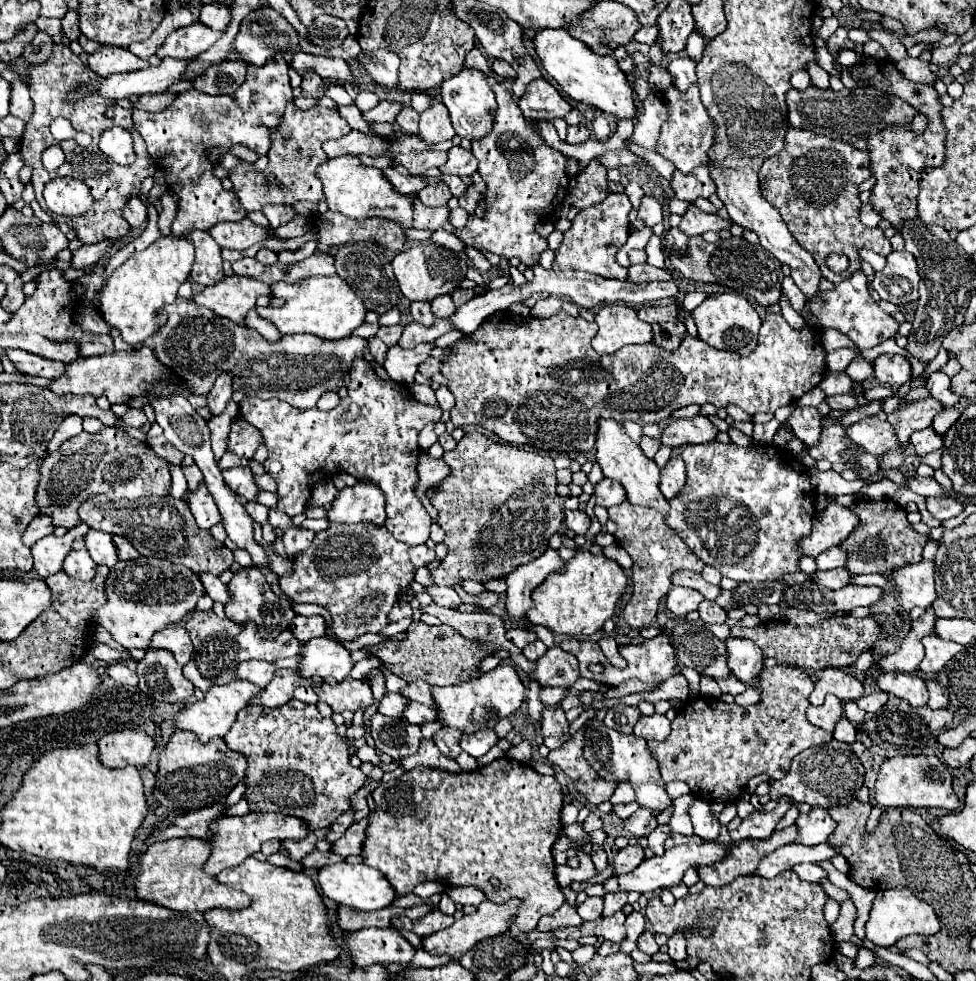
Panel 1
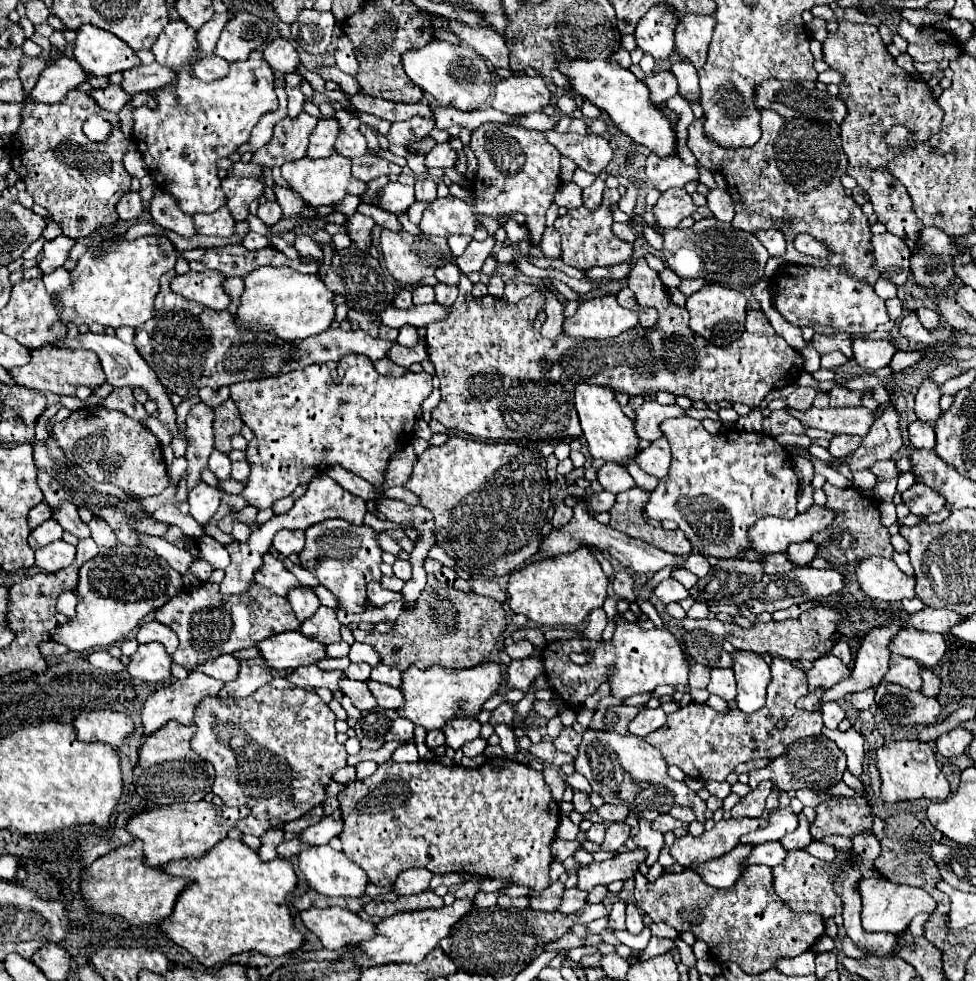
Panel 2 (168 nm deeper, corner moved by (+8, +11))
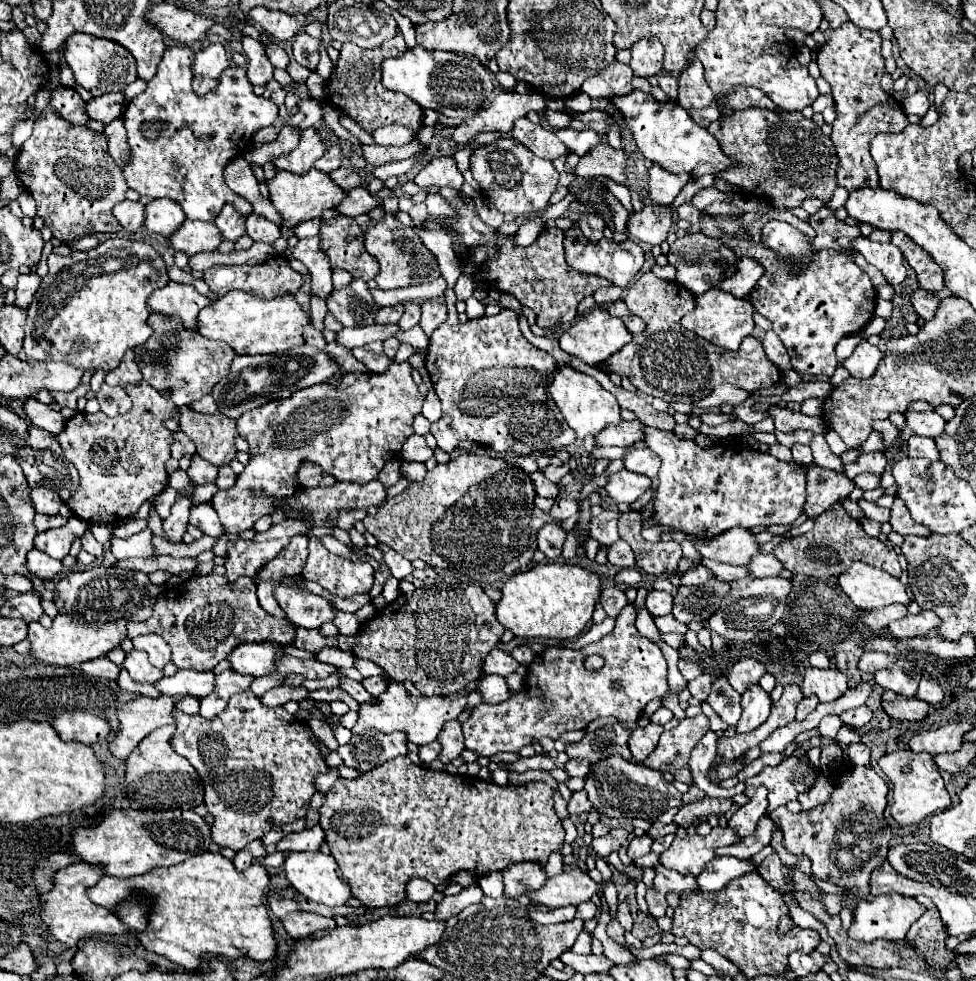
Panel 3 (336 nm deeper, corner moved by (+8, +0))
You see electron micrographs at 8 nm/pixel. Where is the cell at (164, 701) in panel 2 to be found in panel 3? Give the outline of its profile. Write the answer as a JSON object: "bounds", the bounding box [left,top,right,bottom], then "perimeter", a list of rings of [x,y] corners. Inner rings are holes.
{"bounds":[109,696,181,760],"perimeter":[[[139,696],[133,702],[127,702],[123,708],[117,710],[119,730],[115,732],[113,742],[109,742],[111,756],[125,760],[133,748],[153,730],[173,724],[171,710],[175,710],[175,702],[181,698],[175,696],[159,696],[159,698],[145,698]]]}

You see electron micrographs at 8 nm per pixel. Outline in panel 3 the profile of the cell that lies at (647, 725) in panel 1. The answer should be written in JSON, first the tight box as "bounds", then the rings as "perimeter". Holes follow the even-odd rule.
{"bounds":[629,722,663,764],"perimeter":[[[653,722],[631,732],[631,736],[629,736],[629,750],[631,750],[633,760],[637,764],[643,762],[649,756],[649,752],[653,752],[653,748],[657,746],[661,734],[663,734],[663,726],[657,726]]]}

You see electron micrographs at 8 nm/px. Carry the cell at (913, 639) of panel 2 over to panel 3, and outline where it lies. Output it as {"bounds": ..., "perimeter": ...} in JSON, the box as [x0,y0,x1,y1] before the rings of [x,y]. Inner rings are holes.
{"bounds":[857,652,897,674],"perimeter":[[[865,652],[859,662],[857,662],[857,670],[859,672],[869,672],[875,674],[881,668],[887,668],[891,662],[895,662],[897,656],[883,656],[883,652]]]}

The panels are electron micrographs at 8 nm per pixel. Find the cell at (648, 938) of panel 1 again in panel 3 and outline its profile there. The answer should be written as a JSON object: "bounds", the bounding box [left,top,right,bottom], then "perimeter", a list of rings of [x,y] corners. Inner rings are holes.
{"bounds":[615,902,633,930],"perimeter":[[[619,902],[615,918],[619,920],[619,924],[621,924],[625,930],[631,930],[631,926],[633,926],[633,920],[631,920],[631,914],[629,914],[629,904],[627,904],[627,902]]]}

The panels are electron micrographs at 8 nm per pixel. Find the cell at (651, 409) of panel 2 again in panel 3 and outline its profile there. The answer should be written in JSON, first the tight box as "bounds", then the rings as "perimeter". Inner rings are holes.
{"bounds":[595,420,643,448],"perimeter":[[[621,420],[617,426],[603,428],[595,436],[595,444],[597,446],[619,446],[619,448],[633,446],[635,442],[643,442],[641,440],[641,426],[643,424],[639,420],[633,420],[633,422]]]}

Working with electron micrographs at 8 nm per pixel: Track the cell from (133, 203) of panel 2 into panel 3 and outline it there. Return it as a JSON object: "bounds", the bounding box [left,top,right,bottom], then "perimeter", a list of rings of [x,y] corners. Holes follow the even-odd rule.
{"bounds":[113,200,145,232],"perimeter":[[[123,200],[121,204],[117,204],[113,208],[113,216],[119,220],[119,224],[125,230],[137,232],[143,226],[143,220],[145,220],[145,206],[141,202]]]}

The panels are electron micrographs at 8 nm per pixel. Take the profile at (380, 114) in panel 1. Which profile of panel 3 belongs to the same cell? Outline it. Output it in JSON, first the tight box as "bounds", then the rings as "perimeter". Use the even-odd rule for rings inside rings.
{"bounds":[313,146,343,172],"perimeter":[[[331,146],[331,148],[323,154],[323,158],[319,158],[313,166],[319,168],[319,170],[323,170],[323,172],[331,172],[331,170],[335,170],[335,168],[341,166],[341,160],[343,160],[341,148],[339,148],[339,146]]]}

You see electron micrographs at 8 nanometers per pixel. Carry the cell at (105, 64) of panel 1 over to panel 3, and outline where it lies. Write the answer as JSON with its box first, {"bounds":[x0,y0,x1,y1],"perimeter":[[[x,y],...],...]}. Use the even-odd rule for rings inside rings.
{"bounds":[63,34,137,96],"perimeter":[[[73,34],[65,42],[63,50],[67,66],[73,70],[73,76],[77,84],[81,84],[85,90],[91,92],[91,96],[101,96],[105,92],[123,92],[127,84],[137,80],[135,70],[135,58],[127,48],[113,40],[97,38],[91,34]]]}

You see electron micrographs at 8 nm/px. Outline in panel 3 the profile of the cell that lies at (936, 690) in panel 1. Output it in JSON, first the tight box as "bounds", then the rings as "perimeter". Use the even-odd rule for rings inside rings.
{"bounds":[917,678,943,704],"perimeter":[[[923,678],[919,684],[919,692],[917,692],[919,700],[925,700],[929,704],[939,704],[943,702],[943,688],[939,686],[937,680],[933,678]]]}

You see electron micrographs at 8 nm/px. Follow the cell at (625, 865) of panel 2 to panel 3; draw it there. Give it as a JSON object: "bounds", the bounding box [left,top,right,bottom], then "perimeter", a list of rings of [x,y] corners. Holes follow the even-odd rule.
{"bounds":[527,870,605,908],"perimeter":[[[565,870],[547,882],[539,890],[527,892],[527,898],[537,906],[547,908],[563,908],[563,906],[577,906],[587,902],[595,896],[595,890],[605,884],[595,884],[585,872],[581,870]]]}

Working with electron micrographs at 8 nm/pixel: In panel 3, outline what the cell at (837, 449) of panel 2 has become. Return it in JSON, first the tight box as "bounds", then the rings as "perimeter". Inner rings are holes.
{"bounds":[845,452,887,478],"perimeter":[[[869,452],[869,454],[863,454],[855,464],[845,466],[845,476],[855,478],[857,474],[863,474],[863,472],[881,476],[885,472],[885,466],[887,466],[887,460],[883,452]]]}

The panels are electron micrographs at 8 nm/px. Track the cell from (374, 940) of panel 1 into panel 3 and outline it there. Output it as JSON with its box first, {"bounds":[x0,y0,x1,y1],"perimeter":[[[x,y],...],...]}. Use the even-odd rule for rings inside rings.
{"bounds":[283,912,335,940],"perimeter":[[[291,912],[283,918],[283,926],[291,938],[301,940],[311,936],[317,930],[335,928],[335,920],[319,916],[319,914],[311,914],[311,912]]]}

